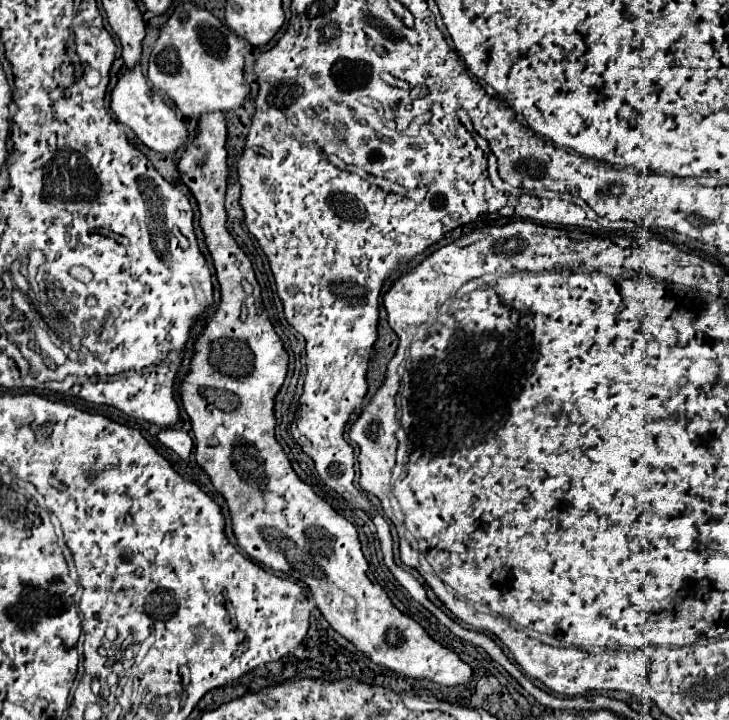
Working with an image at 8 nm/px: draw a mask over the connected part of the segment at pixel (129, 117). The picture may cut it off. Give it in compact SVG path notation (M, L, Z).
M136 65L134 69L126 69L118 75L118 83L114 85L110 95L110 109L114 111L118 121L128 125L148 149L154 149L158 153L176 151L178 147L184 145L188 137L182 119L178 119L176 113L166 105L166 101L148 87L140 65Z

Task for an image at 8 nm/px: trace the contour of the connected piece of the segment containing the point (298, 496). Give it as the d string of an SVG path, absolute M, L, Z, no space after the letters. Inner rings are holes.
M220 111L206 113L198 117L198 135L196 139L184 149L182 157L178 159L176 167L180 173L182 183L190 189L194 199L198 201L200 209L200 227L204 233L204 243L212 255L216 279L220 285L220 305L216 311L212 311L206 317L204 331L194 341L194 355L190 361L190 371L186 373L184 381L180 383L180 399L182 407L190 417L192 431L196 437L194 457L196 463L208 473L212 485L218 493L226 499L228 511L230 511L230 523L234 537L244 549L250 559L270 567L272 571L288 573L294 579L302 579L314 595L316 607L324 615L324 619L338 631L344 639L354 643L364 655L368 655L374 663L388 667L396 673L404 673L412 679L432 679L440 685L460 685L466 683L472 677L470 665L458 659L458 655L434 639L408 615L400 613L392 601L388 599L386 591L380 585L374 585L368 579L368 563L360 551L360 541L354 525L346 521L342 515L338 515L328 503L324 503L310 485L306 485L298 475L294 473L286 453L278 445L274 437L274 397L278 389L282 387L288 371L288 353L282 347L280 337L276 335L266 309L260 299L260 285L254 277L250 259L242 253L234 237L226 229L226 211L224 211L224 195L226 195L226 121ZM242 281L248 281L254 287L254 293L250 297L242 291ZM264 493L276 493L280 495L286 505L284 509L278 509L278 513L268 513L264 507Z

